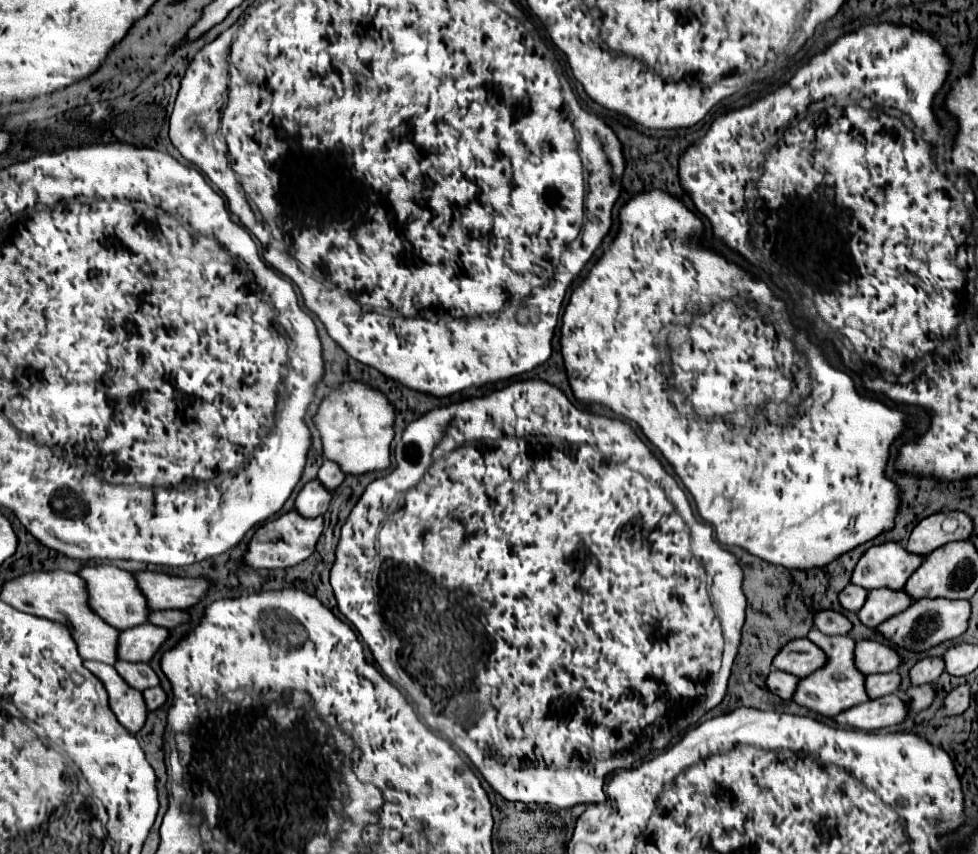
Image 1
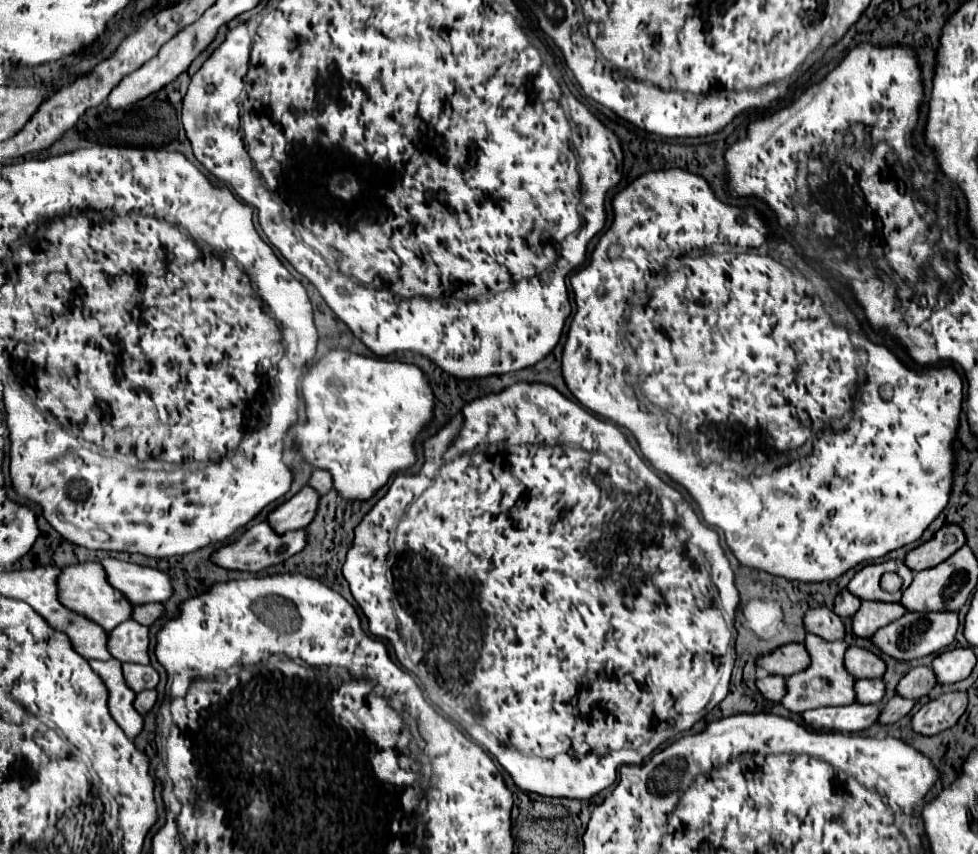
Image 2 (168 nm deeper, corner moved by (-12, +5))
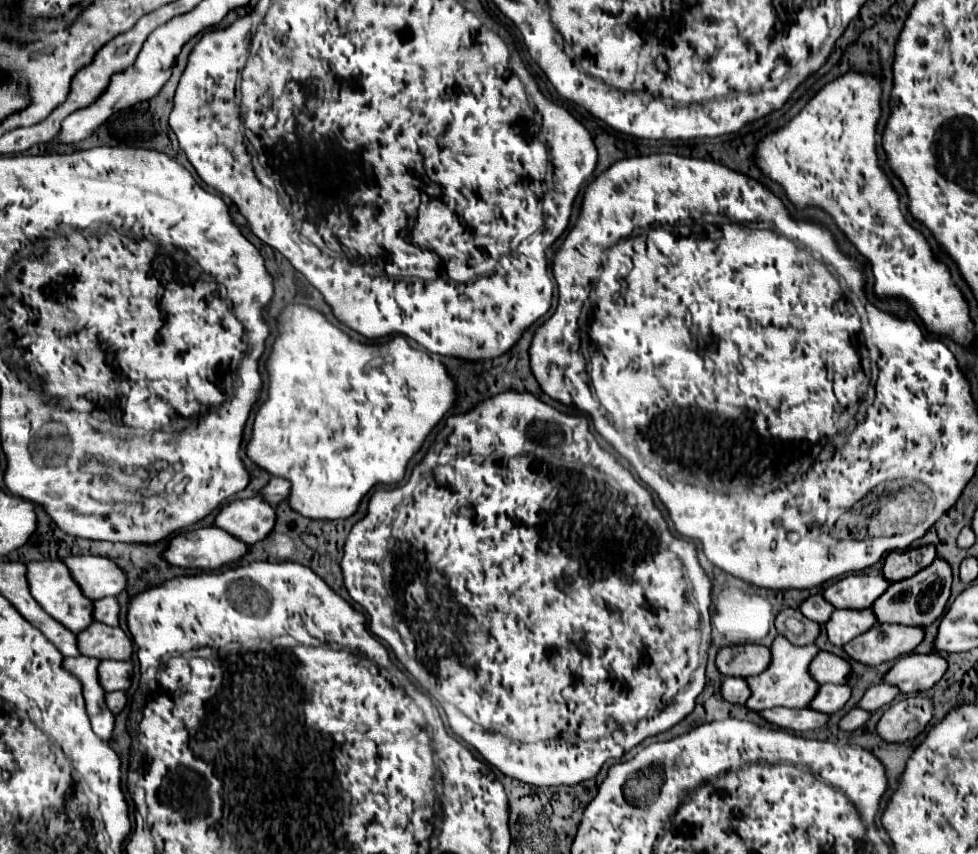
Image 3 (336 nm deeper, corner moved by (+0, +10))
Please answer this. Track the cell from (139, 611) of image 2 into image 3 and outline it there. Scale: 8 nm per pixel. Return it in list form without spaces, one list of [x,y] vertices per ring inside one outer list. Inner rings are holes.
[[[102,598],[94,602],[94,620],[110,626],[118,626],[118,616],[120,616],[118,598]]]

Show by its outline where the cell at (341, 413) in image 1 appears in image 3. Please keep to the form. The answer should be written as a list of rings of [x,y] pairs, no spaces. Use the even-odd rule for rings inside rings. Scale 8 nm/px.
[[[292,304],[286,306],[282,316],[280,316],[280,336],[274,342],[274,348],[268,356],[266,362],[266,370],[270,374],[270,390],[268,390],[268,400],[260,406],[260,410],[256,412],[256,420],[254,420],[254,430],[252,430],[252,438],[248,442],[248,456],[264,470],[268,470],[272,476],[282,476],[288,478],[292,482],[292,492],[290,492],[290,504],[296,512],[300,512],[306,518],[322,518],[322,520],[336,520],[336,518],[348,518],[358,510],[360,500],[368,494],[368,490],[376,484],[396,484],[404,478],[406,466],[410,462],[410,458],[414,456],[414,452],[420,448],[420,444],[424,442],[424,438],[428,436],[428,432],[442,420],[442,416],[452,408],[454,398],[456,398],[456,388],[454,382],[450,380],[444,364],[434,356],[428,354],[424,350],[418,348],[410,348],[410,344],[406,342],[406,337],[395,334],[389,337],[385,342],[380,341],[374,346],[362,344],[362,342],[354,342],[350,340],[340,328],[336,328],[334,324],[330,324],[320,312],[312,312],[312,308],[308,306],[300,306],[300,304]]]

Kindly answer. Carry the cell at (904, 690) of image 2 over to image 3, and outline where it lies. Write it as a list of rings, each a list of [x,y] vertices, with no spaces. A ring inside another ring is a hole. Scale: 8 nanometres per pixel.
[[[880,682],[872,688],[866,690],[864,698],[858,702],[860,708],[866,708],[868,712],[874,712],[878,710],[880,706],[886,706],[886,704],[892,704],[896,698],[900,696],[900,688],[894,686],[894,684],[886,684],[886,682]]]

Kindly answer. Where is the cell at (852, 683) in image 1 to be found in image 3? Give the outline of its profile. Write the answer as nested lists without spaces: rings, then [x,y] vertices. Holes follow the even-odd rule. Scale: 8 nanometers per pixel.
[[[776,636],[770,650],[774,652],[774,664],[770,664],[770,668],[766,668],[766,672],[746,678],[746,682],[750,684],[750,690],[752,690],[752,696],[746,702],[746,706],[752,710],[766,710],[766,708],[776,708],[776,706],[784,706],[784,708],[808,706],[820,688],[820,684],[812,678],[812,674],[808,670],[820,648],[816,644],[794,646],[788,642],[786,636]]]

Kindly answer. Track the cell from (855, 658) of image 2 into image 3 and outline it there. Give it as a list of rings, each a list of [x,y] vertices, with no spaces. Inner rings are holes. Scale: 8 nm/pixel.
[[[818,652],[810,664],[810,674],[818,684],[846,684],[850,678],[850,664],[832,652]]]

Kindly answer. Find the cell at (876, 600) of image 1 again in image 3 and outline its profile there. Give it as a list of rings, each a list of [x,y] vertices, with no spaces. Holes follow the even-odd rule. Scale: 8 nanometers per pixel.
[[[872,608],[864,610],[836,610],[832,618],[826,622],[826,632],[832,644],[844,646],[852,638],[864,634],[876,624],[876,616]]]

